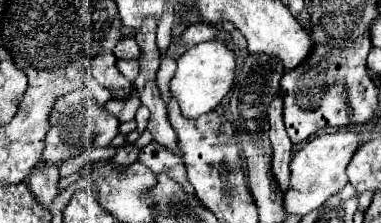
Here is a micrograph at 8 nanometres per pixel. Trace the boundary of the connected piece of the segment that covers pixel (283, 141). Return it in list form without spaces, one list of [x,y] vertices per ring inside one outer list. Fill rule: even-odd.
[[[278,91],[278,95],[274,95],[274,103],[270,103],[268,121],[270,121],[270,141],[274,147],[272,171],[276,175],[280,189],[286,191],[288,183],[290,183],[290,167],[288,165],[292,159],[292,141],[282,123],[282,91]]]

